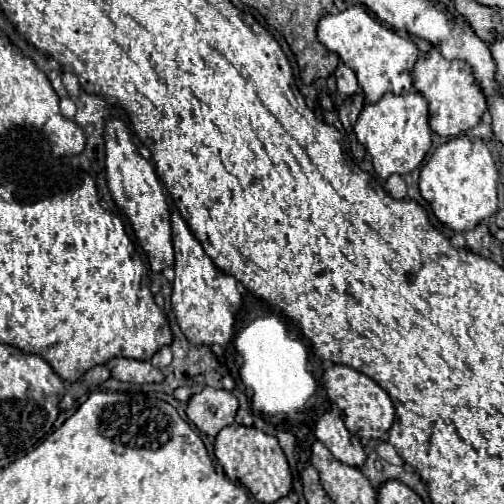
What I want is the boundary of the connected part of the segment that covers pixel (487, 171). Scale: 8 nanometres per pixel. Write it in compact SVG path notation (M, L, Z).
M457 136L441 144L419 174L421 196L433 208L433 214L457 232L473 230L483 218L499 210L499 172L487 144L477 136Z

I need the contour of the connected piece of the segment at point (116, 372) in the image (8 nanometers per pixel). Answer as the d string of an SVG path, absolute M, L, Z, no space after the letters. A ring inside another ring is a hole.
M111 358L105 364L113 378L121 382L163 382L163 374L159 368L155 368L151 362L145 360L133 360L133 358Z

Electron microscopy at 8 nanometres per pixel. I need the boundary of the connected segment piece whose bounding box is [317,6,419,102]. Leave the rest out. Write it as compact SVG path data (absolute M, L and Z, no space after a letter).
M351 6L339 14L327 14L317 24L319 42L335 52L357 76L367 102L377 102L383 94L407 94L413 86L413 64L417 62L417 46L401 38L393 28L381 24L361 6Z

